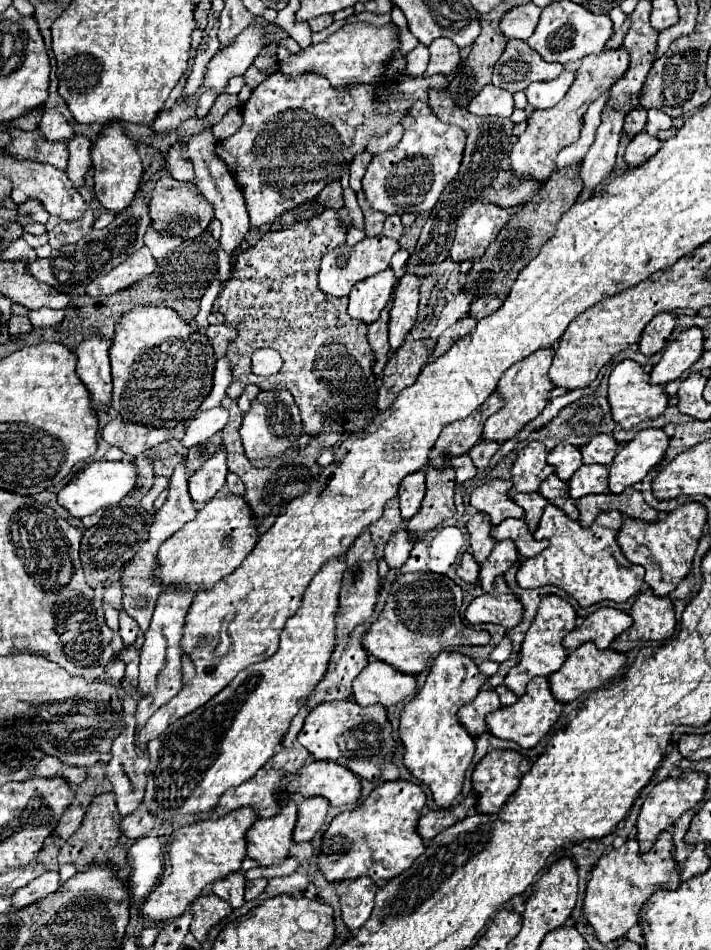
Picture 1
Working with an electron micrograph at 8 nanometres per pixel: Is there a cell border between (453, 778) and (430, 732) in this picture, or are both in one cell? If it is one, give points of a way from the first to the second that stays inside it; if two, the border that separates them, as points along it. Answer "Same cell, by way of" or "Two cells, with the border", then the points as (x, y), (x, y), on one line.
Same cell, by way of (451, 777), (435, 741)

